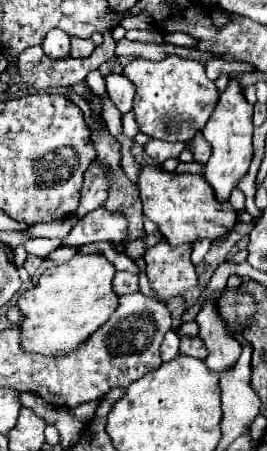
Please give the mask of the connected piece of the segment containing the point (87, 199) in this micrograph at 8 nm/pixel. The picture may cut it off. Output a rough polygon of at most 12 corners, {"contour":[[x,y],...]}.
{"contour":[[98,160],[84,174],[82,200],[72,216],[106,202],[106,166]]}

